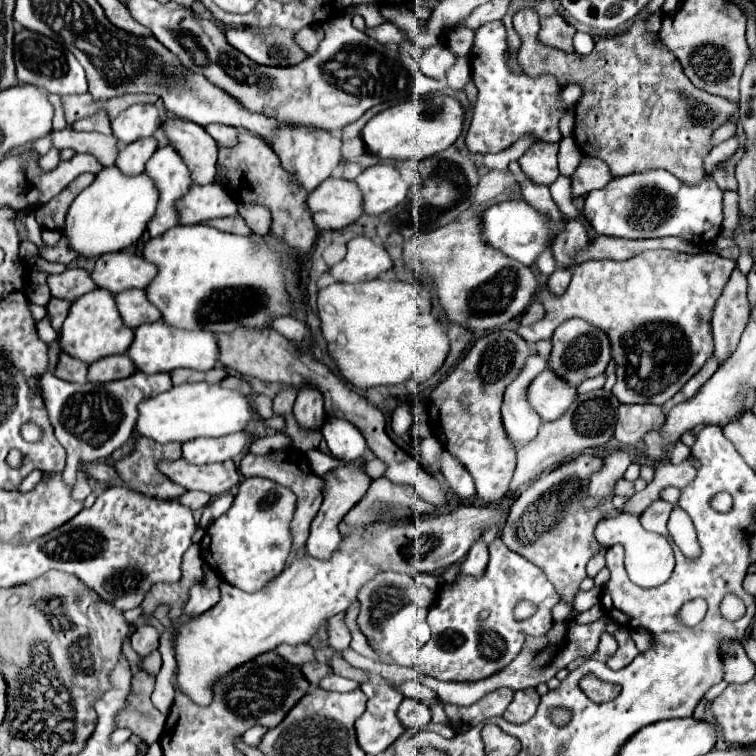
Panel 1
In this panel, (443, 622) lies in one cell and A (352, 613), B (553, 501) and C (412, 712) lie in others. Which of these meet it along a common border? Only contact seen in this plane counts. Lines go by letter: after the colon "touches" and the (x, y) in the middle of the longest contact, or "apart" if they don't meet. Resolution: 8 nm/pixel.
A: apart
B: touches (532, 563)
C: apart

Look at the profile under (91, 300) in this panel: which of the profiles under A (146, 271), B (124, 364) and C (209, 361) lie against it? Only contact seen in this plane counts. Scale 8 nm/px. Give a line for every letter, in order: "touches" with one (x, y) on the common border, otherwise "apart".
A: touches (107, 289)
B: touches (107, 355)
C: touches (131, 342)

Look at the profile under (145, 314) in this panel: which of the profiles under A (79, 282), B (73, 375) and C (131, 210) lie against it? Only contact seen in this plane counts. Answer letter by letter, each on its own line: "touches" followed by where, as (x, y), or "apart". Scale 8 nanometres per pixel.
A: apart
B: apart
C: apart

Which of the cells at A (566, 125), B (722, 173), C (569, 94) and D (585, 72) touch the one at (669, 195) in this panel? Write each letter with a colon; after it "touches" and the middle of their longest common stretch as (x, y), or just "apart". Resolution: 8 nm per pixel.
A: apart
B: touches (718, 167)
C: apart
D: touches (670, 171)

